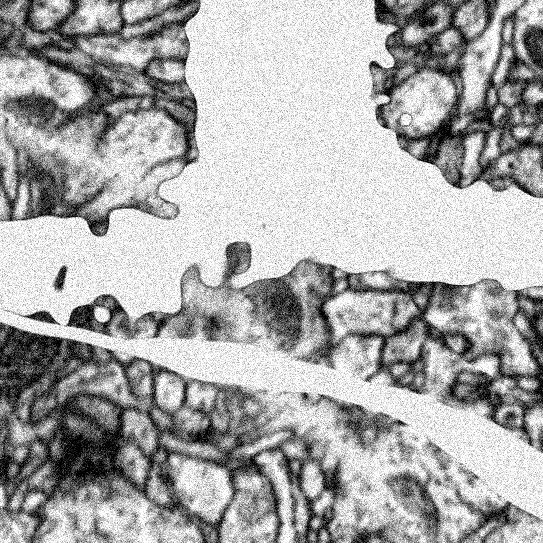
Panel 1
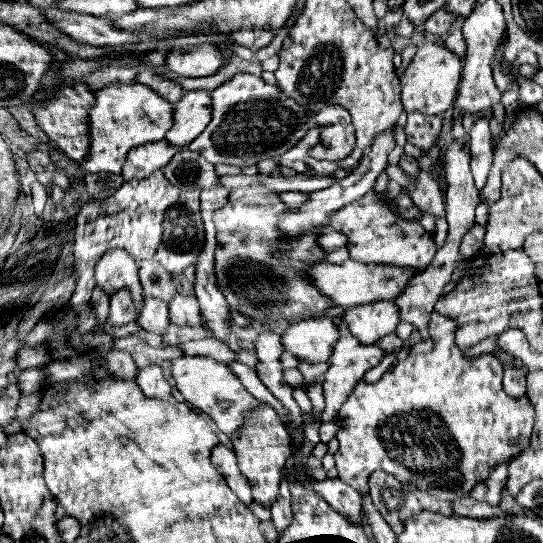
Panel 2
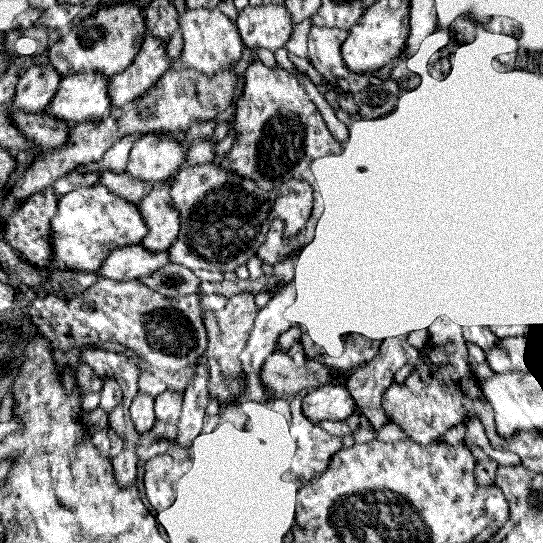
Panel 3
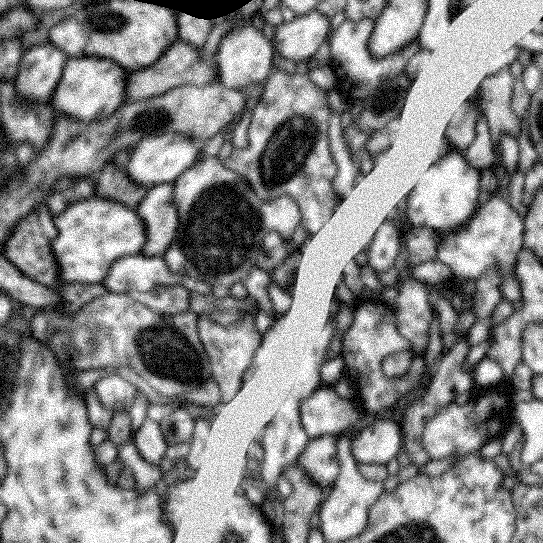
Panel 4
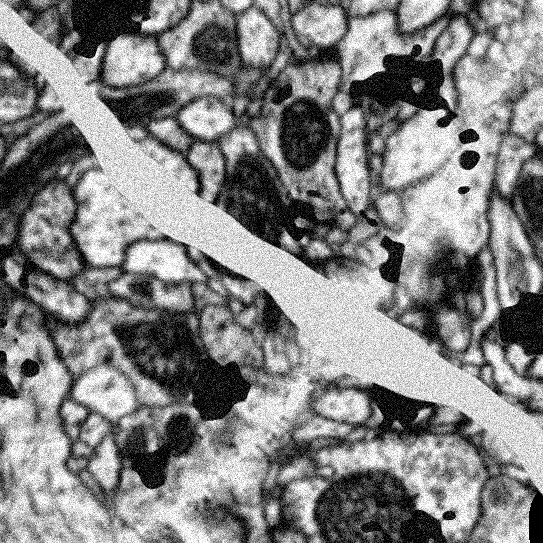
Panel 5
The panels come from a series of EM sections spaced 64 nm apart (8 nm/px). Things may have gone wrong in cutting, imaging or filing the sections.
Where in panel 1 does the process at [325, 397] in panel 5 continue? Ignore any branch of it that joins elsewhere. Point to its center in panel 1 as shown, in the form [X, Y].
[357, 362]

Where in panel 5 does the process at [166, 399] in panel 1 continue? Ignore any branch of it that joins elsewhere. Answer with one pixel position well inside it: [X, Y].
[105, 465]

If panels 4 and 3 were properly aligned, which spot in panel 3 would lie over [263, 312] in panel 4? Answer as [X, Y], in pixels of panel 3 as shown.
[262, 295]

